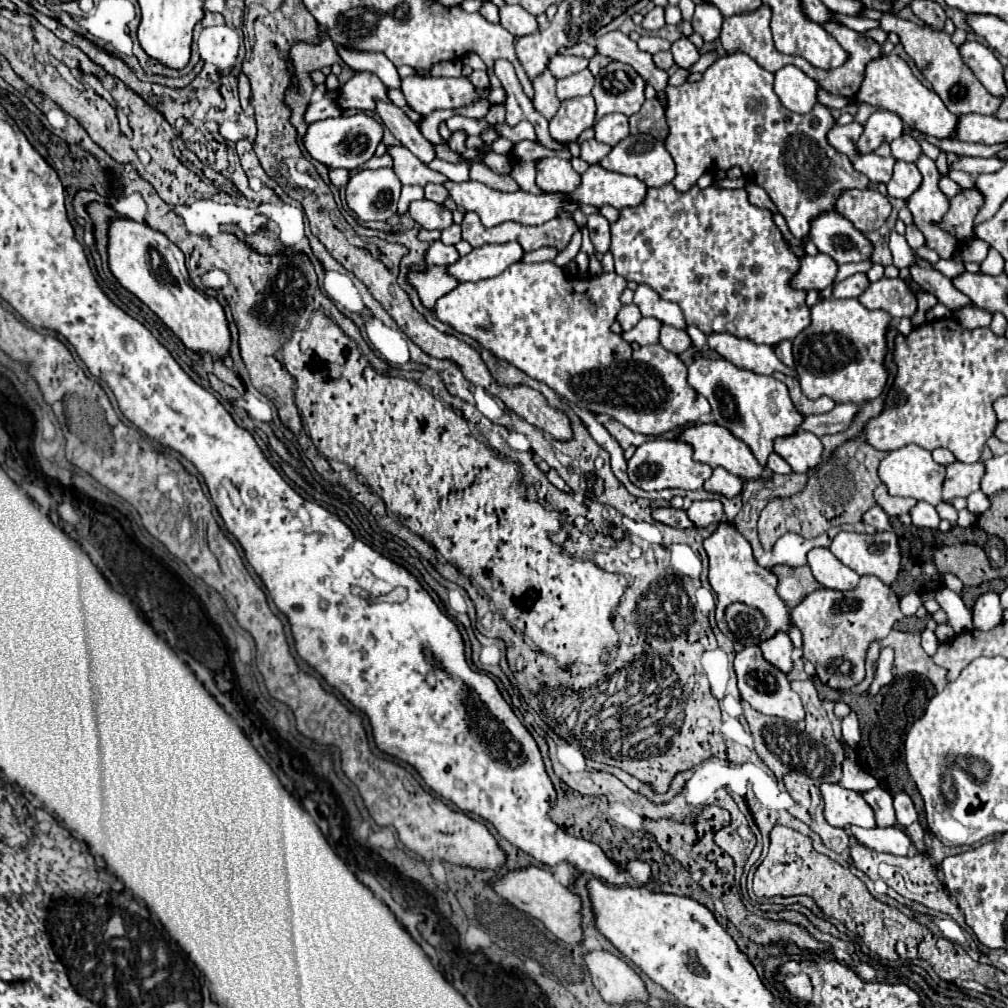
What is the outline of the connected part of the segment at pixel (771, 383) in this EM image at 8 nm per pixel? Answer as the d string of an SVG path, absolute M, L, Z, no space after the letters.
M705 355L693 357L687 363L687 383L701 393L709 405L713 421L731 429L765 467L767 457L773 453L773 439L799 431L803 415L795 411L787 387L771 375L759 375L749 369L737 367L727 359L711 359Z

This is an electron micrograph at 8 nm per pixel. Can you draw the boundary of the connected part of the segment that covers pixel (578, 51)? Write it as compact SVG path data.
M575 43L575 45L565 45L559 49L559 55L579 55L591 59L595 55L595 47L589 43Z

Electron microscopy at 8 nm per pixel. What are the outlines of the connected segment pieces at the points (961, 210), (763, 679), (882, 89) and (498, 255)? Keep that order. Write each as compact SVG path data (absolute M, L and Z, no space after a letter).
M977 187L961 189L961 193L951 199L951 207L949 207L947 215L939 221L939 227L945 233L953 235L961 245L969 243L975 235L973 219L979 213L979 209L983 207L983 201L985 201L985 197Z
M749 645L743 647L737 655L735 655L735 665L733 665L735 673L737 673L737 685L739 685L739 693L741 697L759 713L765 715L777 715L783 717L787 721L801 721L803 719L803 705L799 695L789 687L789 679L781 669L775 669L761 653L761 649L757 645Z
M881 55L877 59L871 59L865 69L865 79L861 83L859 93L855 99L861 103L877 105L881 109L897 113L907 127L913 127L921 133L935 135L935 137L953 137L957 115L953 115L943 101L937 97L937 93L931 93L913 73L911 67L899 57L899 55Z
M501 243L475 247L469 255L447 265L447 273L457 281L483 281L499 275L507 265L519 261L523 255L521 245Z

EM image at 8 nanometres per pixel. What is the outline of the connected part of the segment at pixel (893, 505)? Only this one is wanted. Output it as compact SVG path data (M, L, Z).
M879 485L875 491L873 491L873 497L875 497L875 503L889 515L889 517L897 517L897 515L903 515L903 513L909 513L909 509L915 505L915 499L911 497L891 497L885 489L885 485Z

